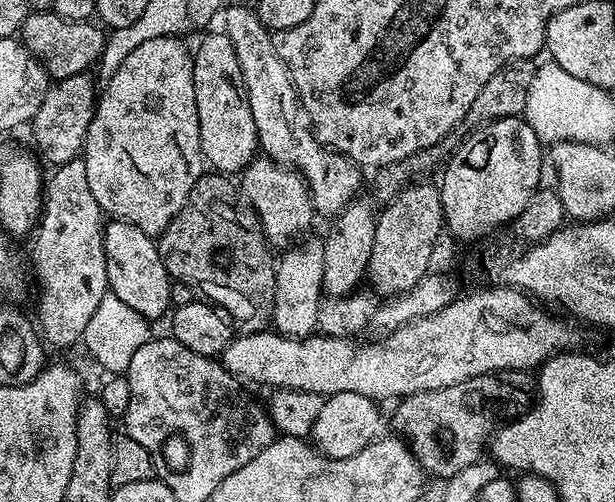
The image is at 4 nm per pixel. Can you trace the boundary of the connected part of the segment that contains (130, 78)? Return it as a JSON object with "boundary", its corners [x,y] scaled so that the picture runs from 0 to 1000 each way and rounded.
{"boundary":[[[286,70],[267,72],[265,76],[246,76],[246,84],[233,84],[233,92],[220,92],[207,116],[200,116],[200,131],[187,139],[184,151],[169,161],[158,195],[158,213],[151,219],[148,251],[141,251],[138,269],[138,293],[135,297],[135,317],[141,331],[141,363],[148,369],[148,388],[154,392],[154,402],[161,402],[166,424],[172,432],[198,438],[213,450],[226,450],[241,470],[260,472],[275,444],[298,418],[317,363],[330,349],[330,313],[327,307],[327,285],[324,283],[324,219],[317,211],[317,155],[314,153],[314,104],[299,88],[288,80]]]}

